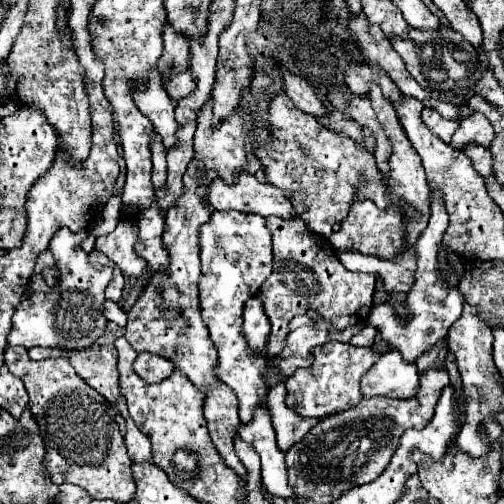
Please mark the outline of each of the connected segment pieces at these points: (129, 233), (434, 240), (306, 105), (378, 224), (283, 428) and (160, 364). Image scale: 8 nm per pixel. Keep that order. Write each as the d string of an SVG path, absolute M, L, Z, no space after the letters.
M120 220L114 232L96 238L96 250L106 254L124 276L140 276L146 270L146 262L134 254L134 244L138 240L138 226L130 220Z
M432 198L430 204L430 222L428 228L422 232L420 240L416 242L416 254L418 254L418 268L416 268L416 282L412 290L406 296L406 306L412 310L412 318L402 322L394 316L394 310L388 304L374 306L368 314L368 324L372 324L382 338L398 350L406 362L414 362L420 354L430 350L438 340L442 340L454 320L460 318L464 298L458 290L458 286L444 286L444 278L440 278L440 270L436 266L436 254L440 252L440 242L444 236L444 230L448 228L448 212L444 210L444 198Z
M280 68L280 70L282 70L284 92L294 102L294 106L298 106L302 112L308 112L312 116L326 114L324 104L316 98L314 90L308 86L308 82L304 82L304 78L292 74L290 70L284 70L284 68Z
M356 198L352 210L342 222L340 232L334 232L328 242L334 250L356 250L380 258L392 258L404 244L404 230L398 210L380 210L370 198Z
M276 384L268 390L268 410L272 414L272 424L276 430L276 440L282 452L300 442L310 428L314 428L320 418L300 418L284 404L286 388L284 384Z
M140 352L136 356L136 374L154 384L154 382L162 382L172 374L172 362L168 362L166 358L160 358L158 354L148 354L148 352Z

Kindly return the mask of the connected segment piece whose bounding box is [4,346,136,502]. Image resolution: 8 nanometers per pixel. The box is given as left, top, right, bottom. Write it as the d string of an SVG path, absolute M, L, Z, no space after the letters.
M8 346L4 350L4 358L8 370L24 382L30 394L28 408L36 418L46 444L44 468L48 470L52 482L76 484L98 500L132 500L136 484L132 480L132 462L126 454L124 438L114 420L118 408L108 404L102 394L82 382L66 356L34 362L28 358L28 352L24 348Z

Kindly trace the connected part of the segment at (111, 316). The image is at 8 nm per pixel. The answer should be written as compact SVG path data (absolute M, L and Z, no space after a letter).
M112 300L104 302L104 316L110 322L116 322L118 326L126 326L126 312Z

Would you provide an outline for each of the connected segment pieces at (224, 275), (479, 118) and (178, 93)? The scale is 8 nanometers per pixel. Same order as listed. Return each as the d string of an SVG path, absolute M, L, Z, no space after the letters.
M214 210L210 222L200 226L200 260L200 310L218 350L216 376L234 390L238 398L240 420L250 422L256 404L266 400L266 388L262 382L266 358L252 354L244 342L242 308L248 298L258 294L272 270L272 234L266 228L266 220L260 214Z
M472 114L472 118L460 122L460 128L452 138L452 146L462 150L462 146L476 142L488 148L492 144L492 138L494 138L494 130L488 118L484 118L484 114Z
M186 70L186 72L180 72L180 74L174 74L172 78L164 78L164 88L168 92L168 96L178 102L180 98L188 96L194 88L196 88L196 82L192 78L192 72Z

